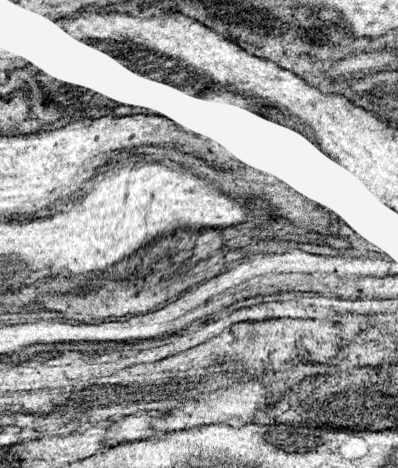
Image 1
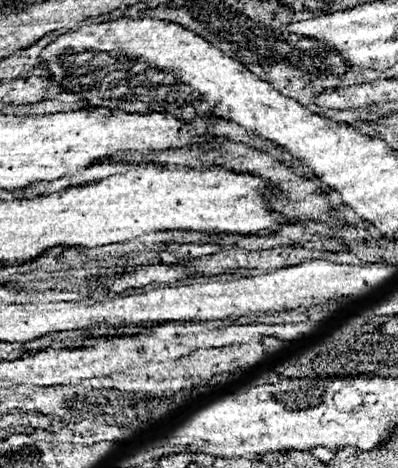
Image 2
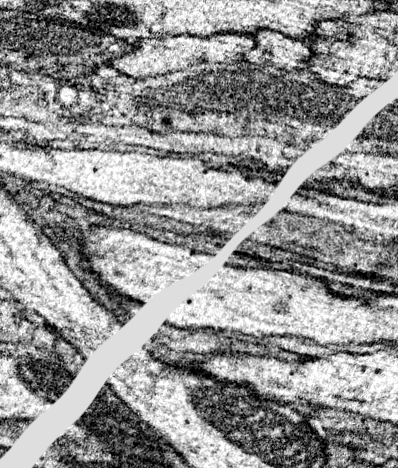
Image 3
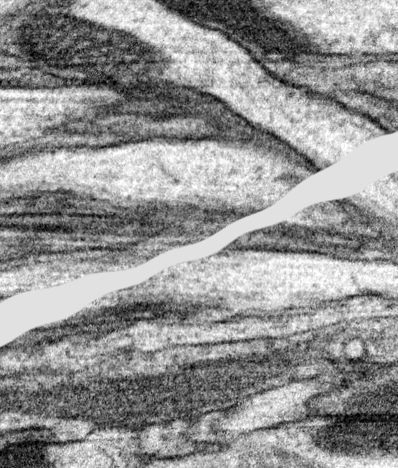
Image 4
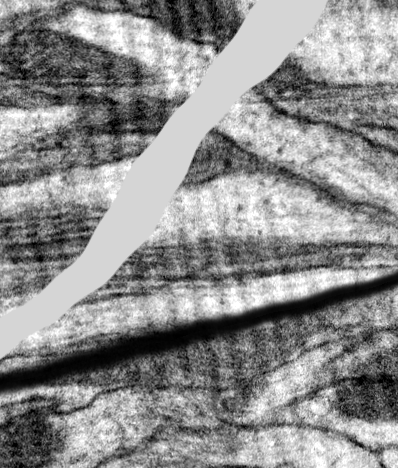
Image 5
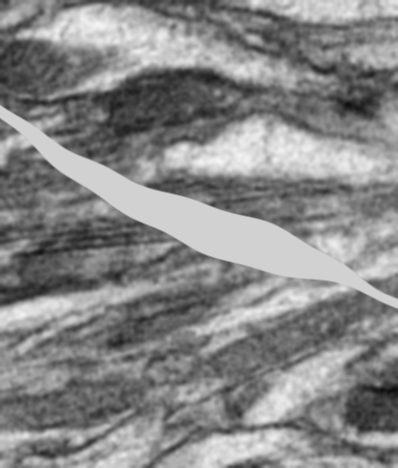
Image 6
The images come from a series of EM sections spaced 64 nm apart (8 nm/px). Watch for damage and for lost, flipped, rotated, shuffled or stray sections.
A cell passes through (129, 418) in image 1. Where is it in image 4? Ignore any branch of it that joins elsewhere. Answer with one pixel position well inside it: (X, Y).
(167, 441)

